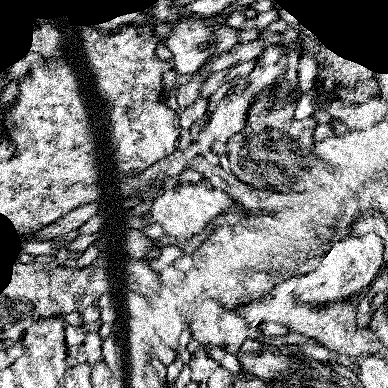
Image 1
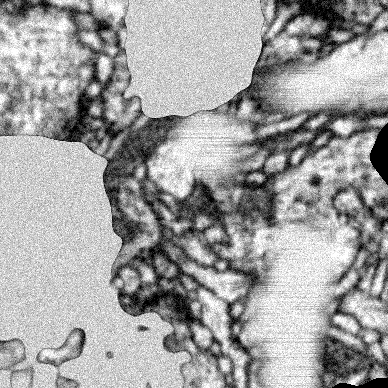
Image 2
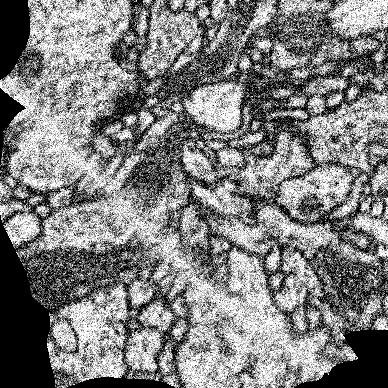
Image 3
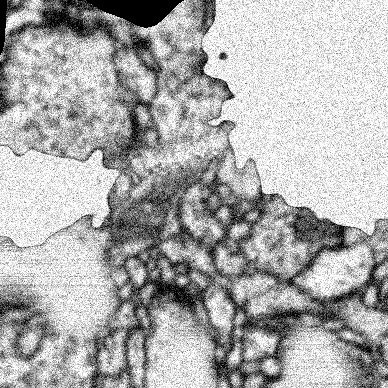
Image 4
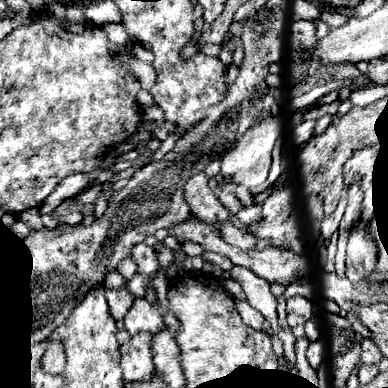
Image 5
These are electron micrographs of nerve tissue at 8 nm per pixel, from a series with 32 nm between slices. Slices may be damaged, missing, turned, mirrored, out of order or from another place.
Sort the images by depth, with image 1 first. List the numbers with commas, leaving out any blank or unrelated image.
1, 4, 5, 2, 3

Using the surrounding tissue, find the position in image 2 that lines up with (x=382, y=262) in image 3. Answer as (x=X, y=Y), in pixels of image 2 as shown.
(x=371, y=346)

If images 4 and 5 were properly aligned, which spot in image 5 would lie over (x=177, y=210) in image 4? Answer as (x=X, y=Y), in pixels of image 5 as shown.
(x=184, y=194)

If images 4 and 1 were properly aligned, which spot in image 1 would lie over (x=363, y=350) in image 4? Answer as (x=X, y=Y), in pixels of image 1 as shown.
(x=344, y=375)

